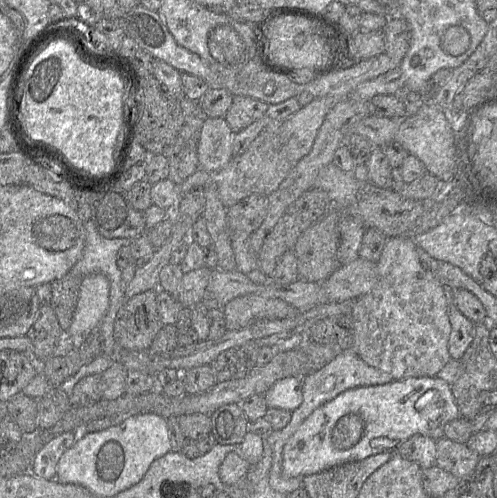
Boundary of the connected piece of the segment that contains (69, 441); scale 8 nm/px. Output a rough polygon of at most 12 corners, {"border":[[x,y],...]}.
{"border":[[65,432],[37,453],[31,473],[55,479],[60,458],[80,438]]}

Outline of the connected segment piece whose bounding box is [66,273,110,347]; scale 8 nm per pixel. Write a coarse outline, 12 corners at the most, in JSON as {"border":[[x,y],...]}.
{"border":[[106,275],[83,277],[66,331],[75,347],[109,308]]}

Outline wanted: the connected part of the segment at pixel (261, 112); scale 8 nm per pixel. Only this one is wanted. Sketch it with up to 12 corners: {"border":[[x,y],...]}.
{"border":[[233,96],[224,116],[237,133],[266,115],[269,105]]}

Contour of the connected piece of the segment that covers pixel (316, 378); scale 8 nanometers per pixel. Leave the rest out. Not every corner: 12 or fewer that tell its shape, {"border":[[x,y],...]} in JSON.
{"border":[[346,349],[305,376],[286,442],[317,408],[344,391],[393,377]]}

